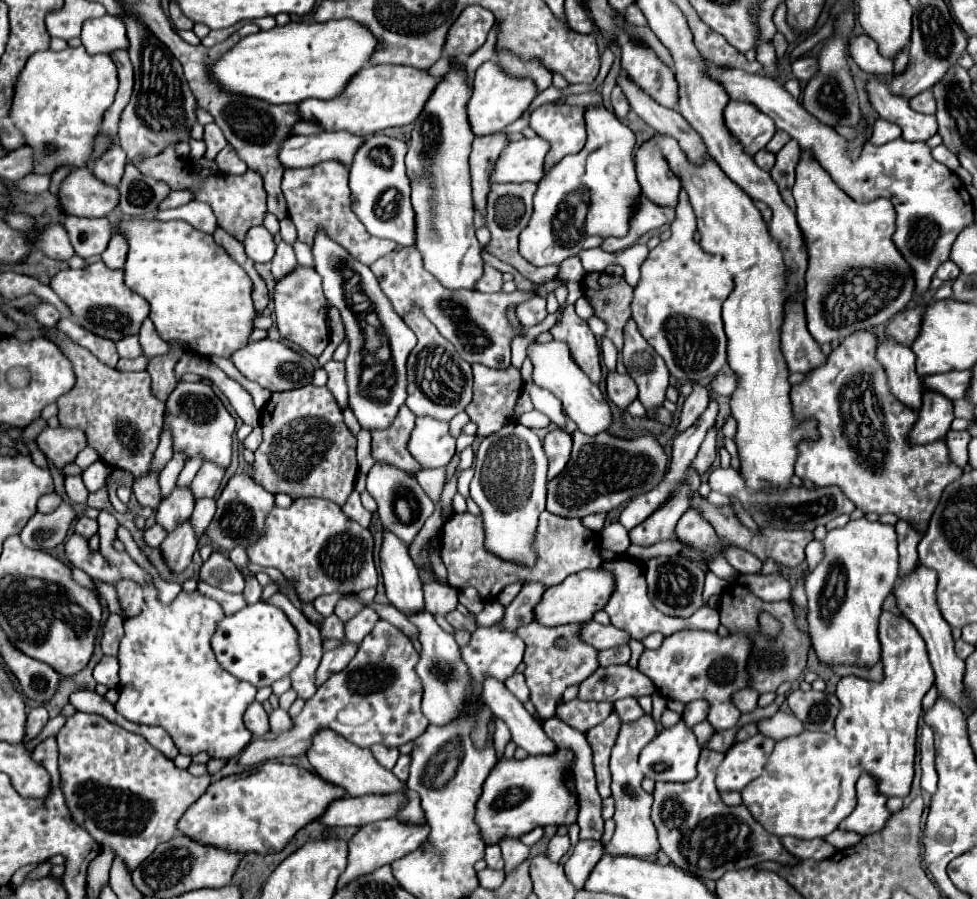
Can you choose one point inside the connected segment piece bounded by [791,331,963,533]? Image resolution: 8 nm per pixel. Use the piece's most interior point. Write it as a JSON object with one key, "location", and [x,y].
{"location":[862,449]}

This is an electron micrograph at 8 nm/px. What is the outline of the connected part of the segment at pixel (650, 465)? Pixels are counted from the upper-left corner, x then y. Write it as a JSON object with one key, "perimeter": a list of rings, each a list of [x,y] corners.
{"perimeter":[[[573,431],[573,453],[561,475],[547,483],[547,511],[559,517],[585,517],[597,511],[611,511],[639,493],[651,491],[665,477],[667,457],[663,447],[651,437],[617,439],[609,433],[585,435]]]}

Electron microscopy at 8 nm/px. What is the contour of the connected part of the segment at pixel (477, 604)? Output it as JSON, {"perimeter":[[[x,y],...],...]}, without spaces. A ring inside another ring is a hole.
{"perimeter":[[[463,589],[463,591],[459,591],[459,601],[471,611],[471,613],[481,613],[483,611],[483,607],[485,607],[485,603],[479,599],[479,595],[477,595],[477,591],[473,591],[473,589]]]}

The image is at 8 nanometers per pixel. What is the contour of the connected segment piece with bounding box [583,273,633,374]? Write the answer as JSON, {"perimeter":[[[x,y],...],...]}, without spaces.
{"perimeter":[[[587,273],[583,279],[585,297],[591,301],[595,315],[603,319],[609,329],[605,337],[609,337],[618,351],[616,371],[627,372],[620,356],[623,349],[623,327],[631,317],[629,301],[633,299],[633,289],[627,285],[625,277],[615,277],[607,273]]]}

